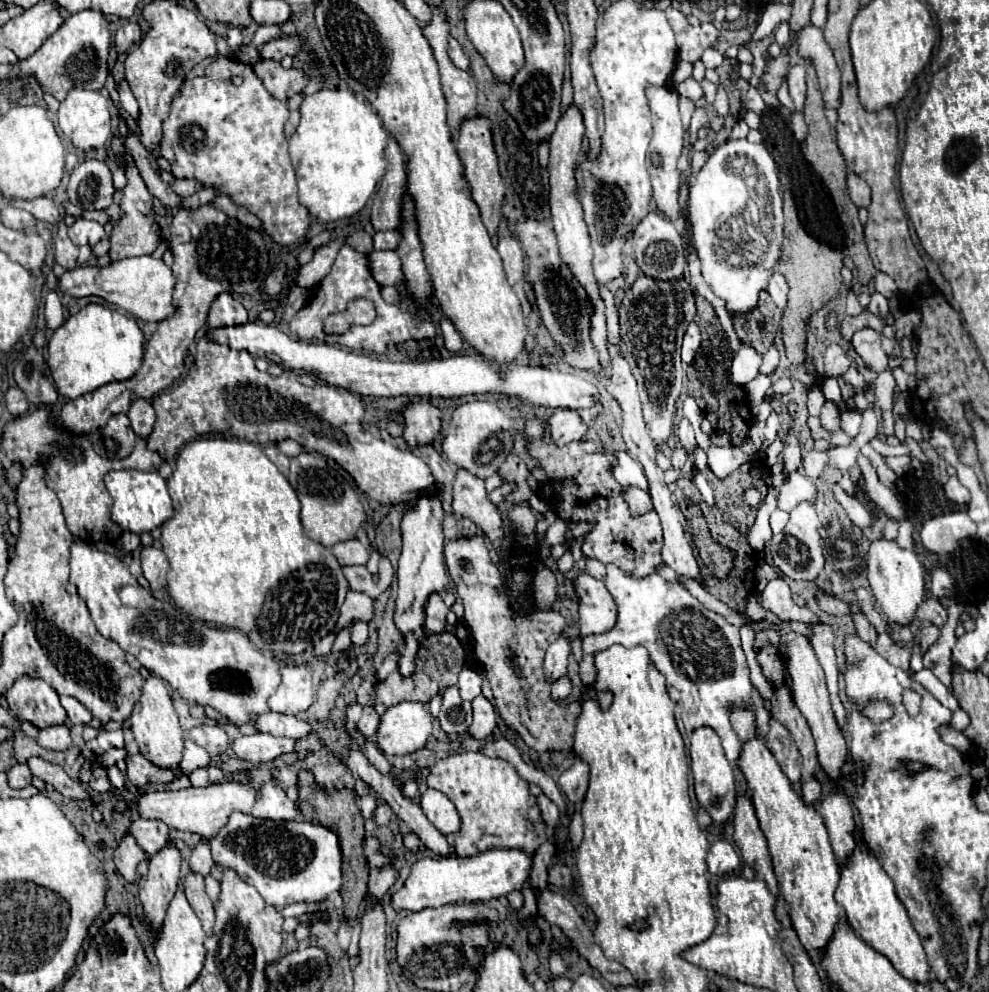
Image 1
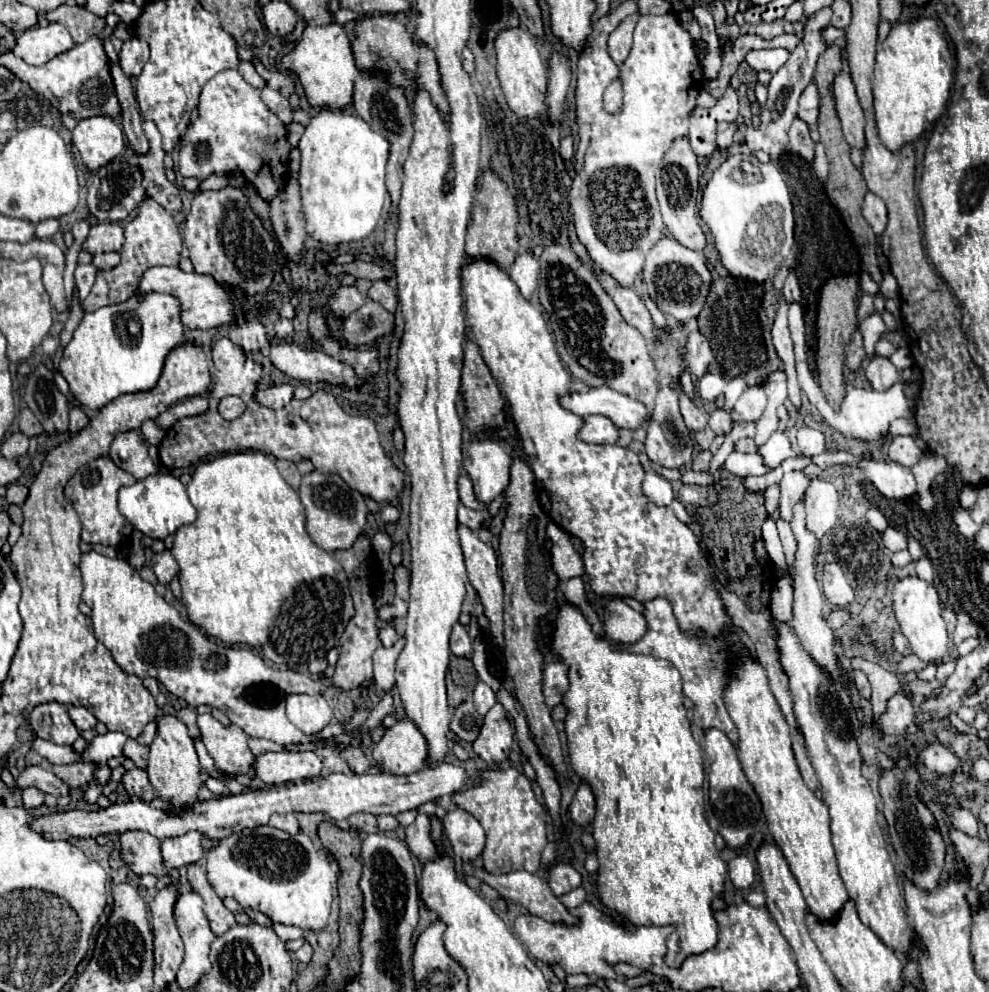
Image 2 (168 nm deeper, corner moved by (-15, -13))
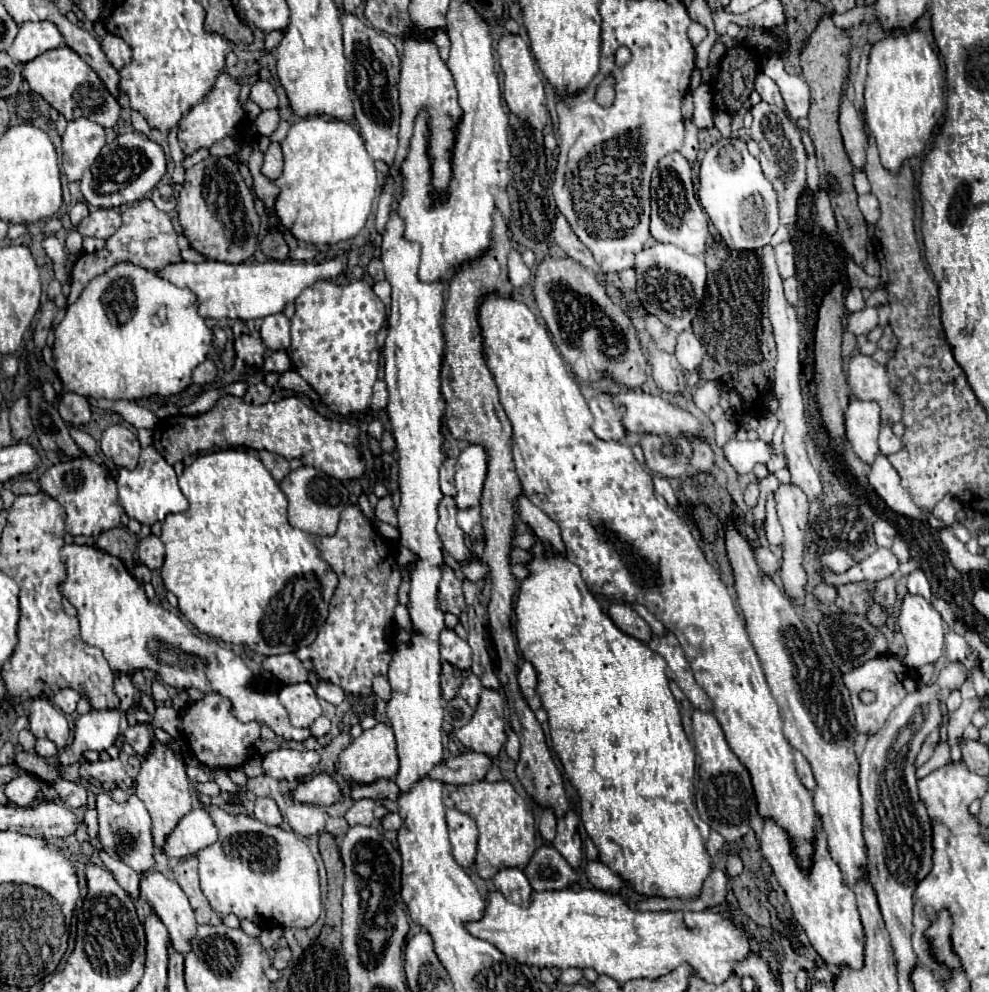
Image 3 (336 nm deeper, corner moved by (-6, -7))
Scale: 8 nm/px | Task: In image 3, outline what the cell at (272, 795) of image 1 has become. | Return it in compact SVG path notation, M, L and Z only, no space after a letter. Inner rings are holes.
M256 798L254 818L264 822L264 824L270 824L270 826L280 826L282 824L280 810L278 810L278 806L276 806L276 802L272 798Z

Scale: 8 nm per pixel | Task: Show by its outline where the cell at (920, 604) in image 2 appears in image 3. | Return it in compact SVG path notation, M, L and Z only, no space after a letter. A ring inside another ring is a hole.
M906 594L900 606L898 624L908 646L908 654L904 658L904 664L908 668L934 664L942 656L942 618L938 610L930 606L922 596Z

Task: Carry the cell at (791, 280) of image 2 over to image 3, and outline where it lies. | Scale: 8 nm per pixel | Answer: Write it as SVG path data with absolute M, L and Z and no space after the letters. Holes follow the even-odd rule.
M790 240L776 246L776 260L778 260L778 270L782 278L794 276L794 246Z

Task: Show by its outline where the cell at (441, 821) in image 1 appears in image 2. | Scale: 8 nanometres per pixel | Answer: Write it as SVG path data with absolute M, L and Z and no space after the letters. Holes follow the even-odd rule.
M461 808L447 812L443 818L443 828L451 842L455 856L459 856L461 860L471 862L483 852L485 830L469 812Z

